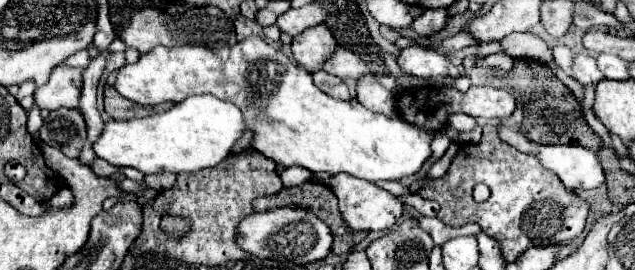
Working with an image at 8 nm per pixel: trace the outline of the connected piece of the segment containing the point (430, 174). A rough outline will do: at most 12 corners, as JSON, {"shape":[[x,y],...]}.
{"shape":[[450,144],[446,154],[432,164],[426,178],[440,178],[458,152],[458,144]]}

